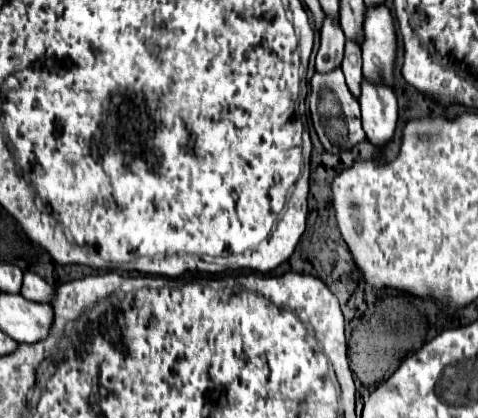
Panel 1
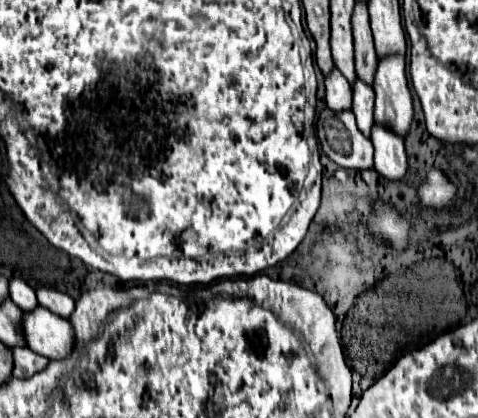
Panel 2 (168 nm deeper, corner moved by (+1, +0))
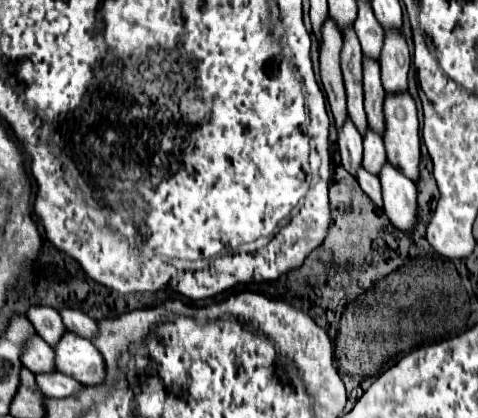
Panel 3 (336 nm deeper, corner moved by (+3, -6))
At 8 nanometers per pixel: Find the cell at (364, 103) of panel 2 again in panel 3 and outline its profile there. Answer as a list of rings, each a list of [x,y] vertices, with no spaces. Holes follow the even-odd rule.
[[[368,128],[366,136],[364,136],[364,162],[362,166],[372,172],[374,176],[380,176],[380,168],[384,168],[386,164],[386,156],[384,156],[384,142],[380,140],[380,136],[376,132],[372,132]]]

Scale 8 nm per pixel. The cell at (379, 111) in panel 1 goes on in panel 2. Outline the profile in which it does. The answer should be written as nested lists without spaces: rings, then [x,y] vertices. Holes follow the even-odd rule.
[[[374,122],[370,140],[374,144],[374,168],[388,180],[400,180],[406,174],[404,140],[394,130]]]

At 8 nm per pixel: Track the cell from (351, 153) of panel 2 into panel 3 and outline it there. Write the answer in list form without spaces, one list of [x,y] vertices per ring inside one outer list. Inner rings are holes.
[[[364,168],[358,170],[358,184],[364,190],[364,194],[376,204],[376,208],[382,208],[382,196],[380,196],[380,180],[372,174],[368,174]]]

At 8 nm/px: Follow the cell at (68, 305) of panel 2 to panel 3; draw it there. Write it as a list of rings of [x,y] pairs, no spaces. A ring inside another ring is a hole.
[[[60,310],[60,316],[62,316],[62,320],[70,332],[74,332],[82,338],[88,338],[88,340],[92,340],[92,336],[96,336],[96,322],[90,316],[86,316],[84,312]]]

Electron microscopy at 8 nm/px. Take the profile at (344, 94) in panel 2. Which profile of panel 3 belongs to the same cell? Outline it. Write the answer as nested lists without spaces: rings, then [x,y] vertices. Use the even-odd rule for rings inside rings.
[[[346,120],[342,130],[338,130],[338,146],[342,156],[342,166],[356,178],[358,168],[362,166],[362,136],[356,132],[352,120]]]

